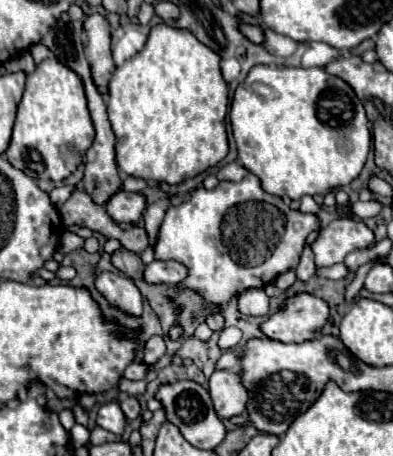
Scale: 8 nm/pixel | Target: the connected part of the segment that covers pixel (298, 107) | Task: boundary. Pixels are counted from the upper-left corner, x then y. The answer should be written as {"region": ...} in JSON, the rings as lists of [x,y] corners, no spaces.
{"region":[[[254,65],[234,93],[230,123],[238,145],[238,161],[250,173],[260,177],[266,193],[288,199],[300,199],[302,195],[326,195],[328,191],[348,185],[360,175],[372,145],[368,117],[354,89],[320,67]]]}

